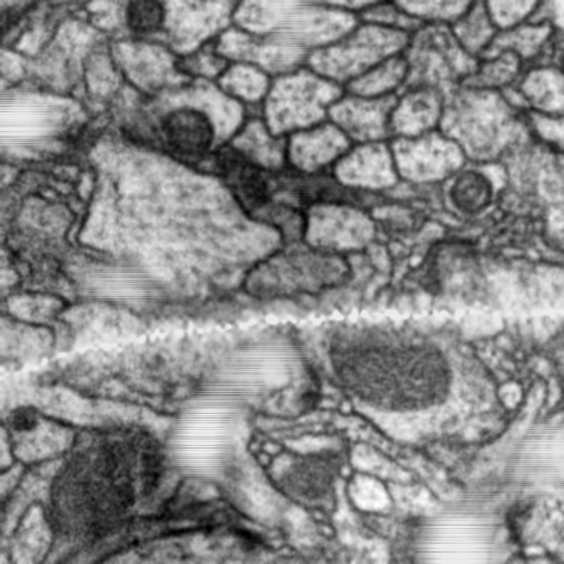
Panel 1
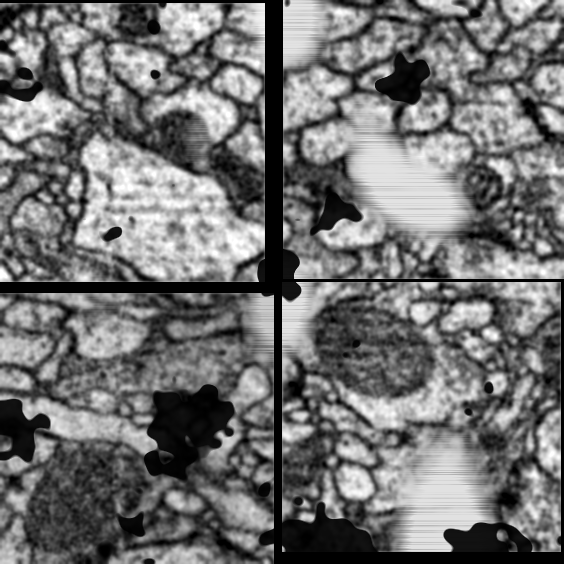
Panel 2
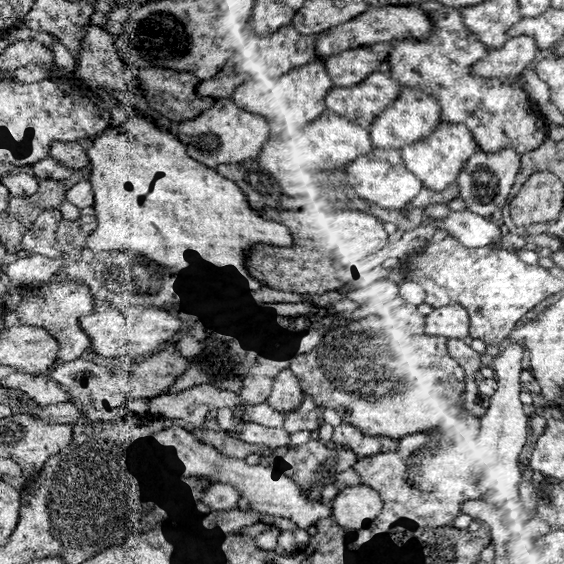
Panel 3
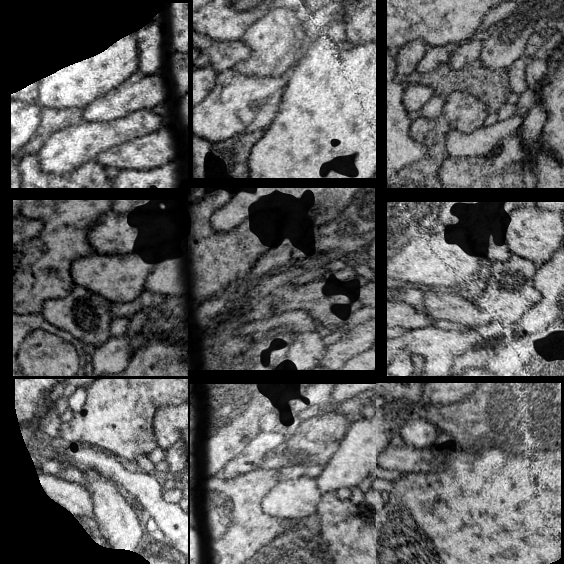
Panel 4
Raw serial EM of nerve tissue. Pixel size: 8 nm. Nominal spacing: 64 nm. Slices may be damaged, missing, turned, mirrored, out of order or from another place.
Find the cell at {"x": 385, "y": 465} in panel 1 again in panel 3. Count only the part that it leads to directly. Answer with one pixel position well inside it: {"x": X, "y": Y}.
{"x": 349, "y": 478}

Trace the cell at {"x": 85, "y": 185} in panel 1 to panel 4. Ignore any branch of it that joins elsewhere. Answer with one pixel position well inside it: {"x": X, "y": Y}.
{"x": 416, "y": 97}

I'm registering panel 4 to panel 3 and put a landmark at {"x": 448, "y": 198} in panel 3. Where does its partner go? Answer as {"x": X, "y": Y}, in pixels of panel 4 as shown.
{"x": 126, "y": 311}

